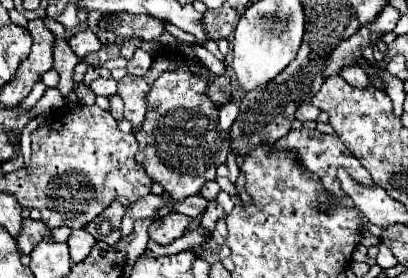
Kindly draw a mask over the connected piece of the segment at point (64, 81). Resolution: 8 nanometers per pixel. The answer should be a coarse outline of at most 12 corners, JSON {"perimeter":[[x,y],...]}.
{"perimeter":[[41,18],[53,32],[53,68],[57,90],[67,96],[79,58],[65,40],[65,28],[55,18]]}

